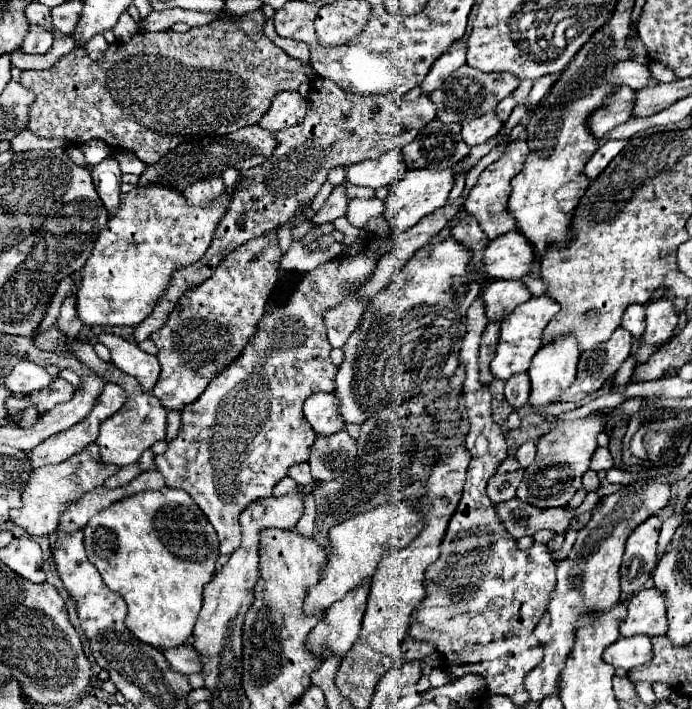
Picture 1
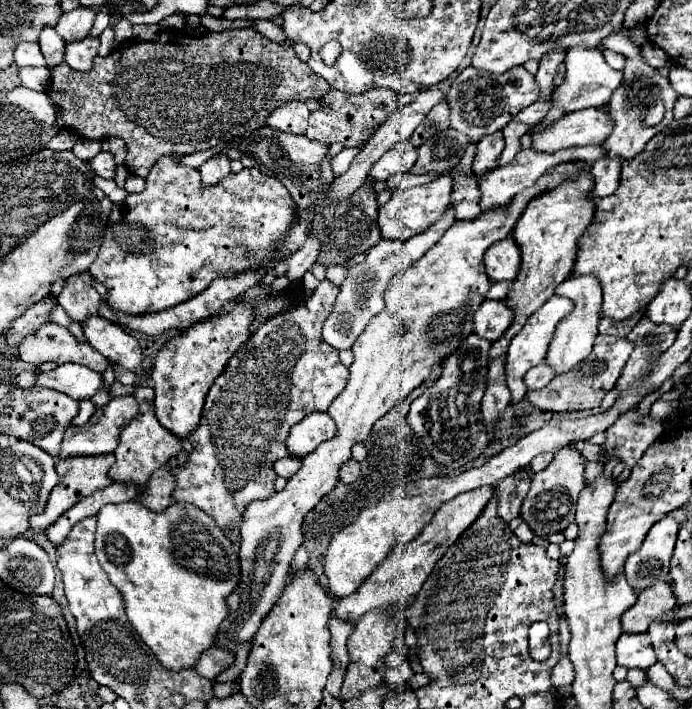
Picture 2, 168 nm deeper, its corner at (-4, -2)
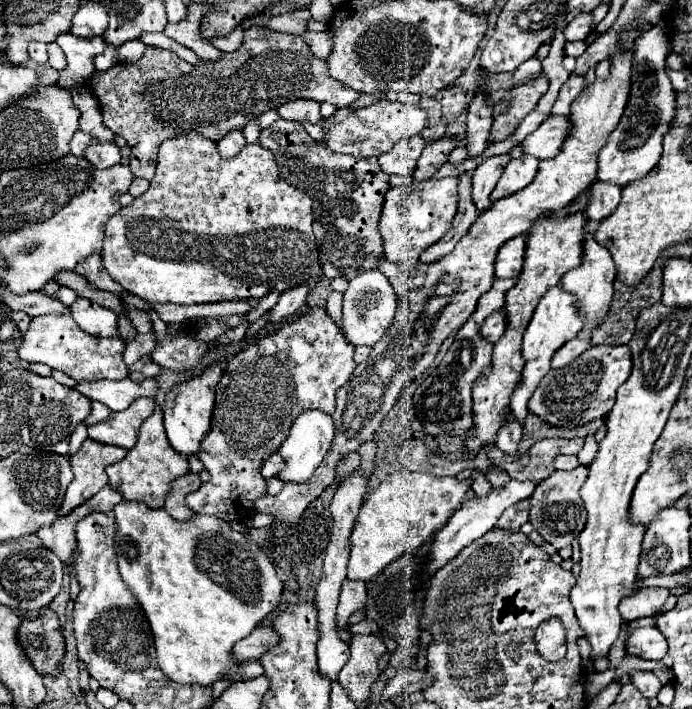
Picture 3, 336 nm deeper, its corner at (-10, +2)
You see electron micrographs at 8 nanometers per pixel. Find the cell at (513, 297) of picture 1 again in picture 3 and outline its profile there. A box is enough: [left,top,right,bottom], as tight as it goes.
[480,310,506,342]

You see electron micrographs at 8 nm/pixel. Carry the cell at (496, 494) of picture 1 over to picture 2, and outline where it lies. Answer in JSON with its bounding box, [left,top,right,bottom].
[496,472,530,524]

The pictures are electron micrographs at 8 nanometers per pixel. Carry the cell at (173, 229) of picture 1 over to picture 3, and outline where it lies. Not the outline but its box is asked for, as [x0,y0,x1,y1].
[102,132,322,304]

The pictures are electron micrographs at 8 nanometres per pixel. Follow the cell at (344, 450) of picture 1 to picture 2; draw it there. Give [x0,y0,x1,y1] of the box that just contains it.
[340,460,360,484]

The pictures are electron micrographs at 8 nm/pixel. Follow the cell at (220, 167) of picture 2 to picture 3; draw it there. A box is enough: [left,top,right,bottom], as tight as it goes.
[218,130,246,158]

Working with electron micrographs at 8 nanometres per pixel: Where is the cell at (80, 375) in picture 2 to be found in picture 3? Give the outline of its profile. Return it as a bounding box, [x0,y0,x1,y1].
[74,378,156,412]

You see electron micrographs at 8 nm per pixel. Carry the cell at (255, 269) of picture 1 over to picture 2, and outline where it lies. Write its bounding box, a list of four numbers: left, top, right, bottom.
[152,302,254,438]

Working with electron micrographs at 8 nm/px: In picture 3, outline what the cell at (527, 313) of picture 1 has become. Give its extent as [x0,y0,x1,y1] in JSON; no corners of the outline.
[510,286,582,422]

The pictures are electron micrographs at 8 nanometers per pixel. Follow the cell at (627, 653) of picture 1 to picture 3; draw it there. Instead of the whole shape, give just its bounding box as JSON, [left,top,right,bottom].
[626,626,668,660]

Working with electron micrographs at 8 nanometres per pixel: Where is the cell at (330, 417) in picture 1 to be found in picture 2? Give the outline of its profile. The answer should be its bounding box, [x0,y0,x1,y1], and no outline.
[286,412,336,460]

